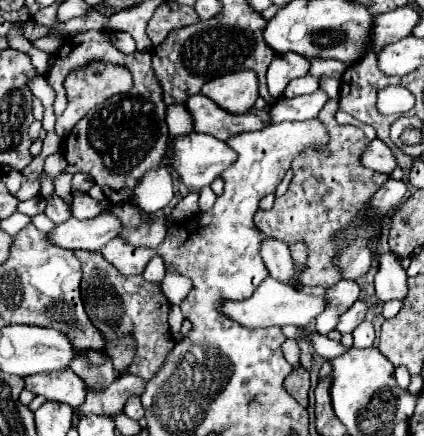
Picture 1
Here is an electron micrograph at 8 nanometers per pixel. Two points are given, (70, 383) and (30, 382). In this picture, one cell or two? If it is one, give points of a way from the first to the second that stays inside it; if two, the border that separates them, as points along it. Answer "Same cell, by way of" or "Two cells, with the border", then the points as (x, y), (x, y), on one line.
Same cell, by way of (50, 385)

